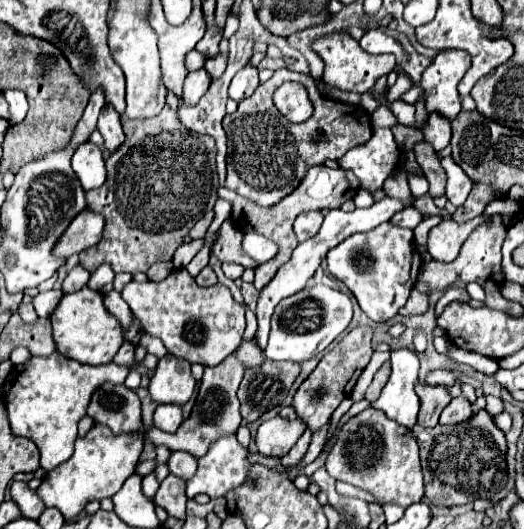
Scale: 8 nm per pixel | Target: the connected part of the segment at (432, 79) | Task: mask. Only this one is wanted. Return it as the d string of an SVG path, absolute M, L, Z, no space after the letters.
M440 50L432 64L424 70L420 86L408 90L402 100L414 104L420 92L426 96L428 112L440 112L446 118L456 118L462 110L458 82L470 66L470 56L464 50Z

